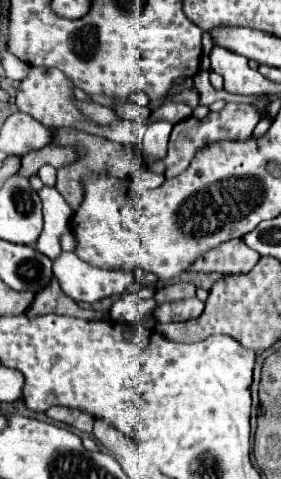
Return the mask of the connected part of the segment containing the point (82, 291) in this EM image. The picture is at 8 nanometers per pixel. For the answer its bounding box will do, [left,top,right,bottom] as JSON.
[53,252,135,302]

